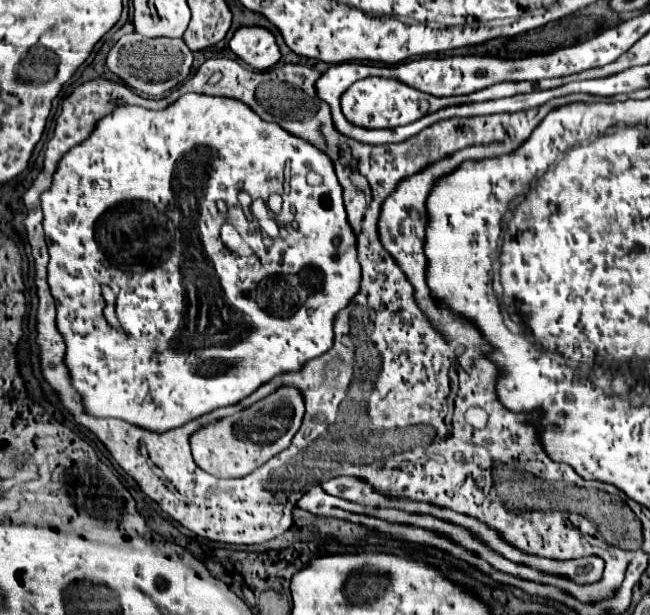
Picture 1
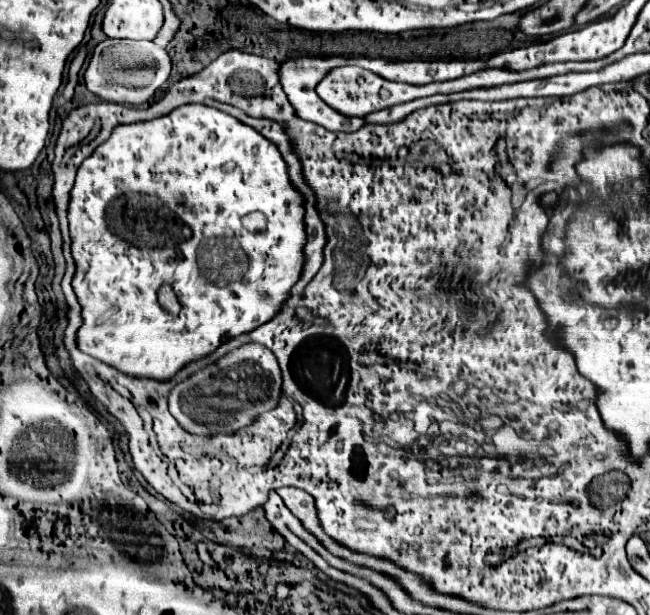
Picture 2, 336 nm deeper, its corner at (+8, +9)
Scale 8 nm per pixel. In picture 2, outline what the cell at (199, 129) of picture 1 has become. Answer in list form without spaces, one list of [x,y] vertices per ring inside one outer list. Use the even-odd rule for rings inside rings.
[[[186,104],[176,108],[168,116],[162,116],[150,122],[138,122],[138,124],[114,128],[108,142],[104,142],[94,152],[94,156],[86,158],[82,166],[78,168],[76,184],[72,188],[68,218],[70,218],[70,234],[72,234],[72,256],[78,266],[74,276],[74,292],[82,304],[82,314],[84,314],[84,326],[78,332],[78,348],[102,360],[104,364],[112,364],[114,368],[120,368],[122,372],[132,372],[132,376],[168,380],[168,376],[174,376],[184,364],[206,356],[230,336],[250,332],[252,328],[258,328],[260,324],[272,320],[272,316],[280,310],[280,304],[288,298],[292,284],[296,284],[302,262],[304,262],[304,254],[302,254],[304,198],[292,188],[286,174],[286,164],[278,148],[270,140],[264,140],[264,136],[258,134],[254,128],[248,128],[240,120],[204,104]],[[254,210],[264,212],[268,218],[268,226],[264,232],[254,234],[242,226],[246,214]],[[162,284],[170,284],[174,292],[178,294],[182,304],[180,314],[174,316],[158,304],[156,294]]]

